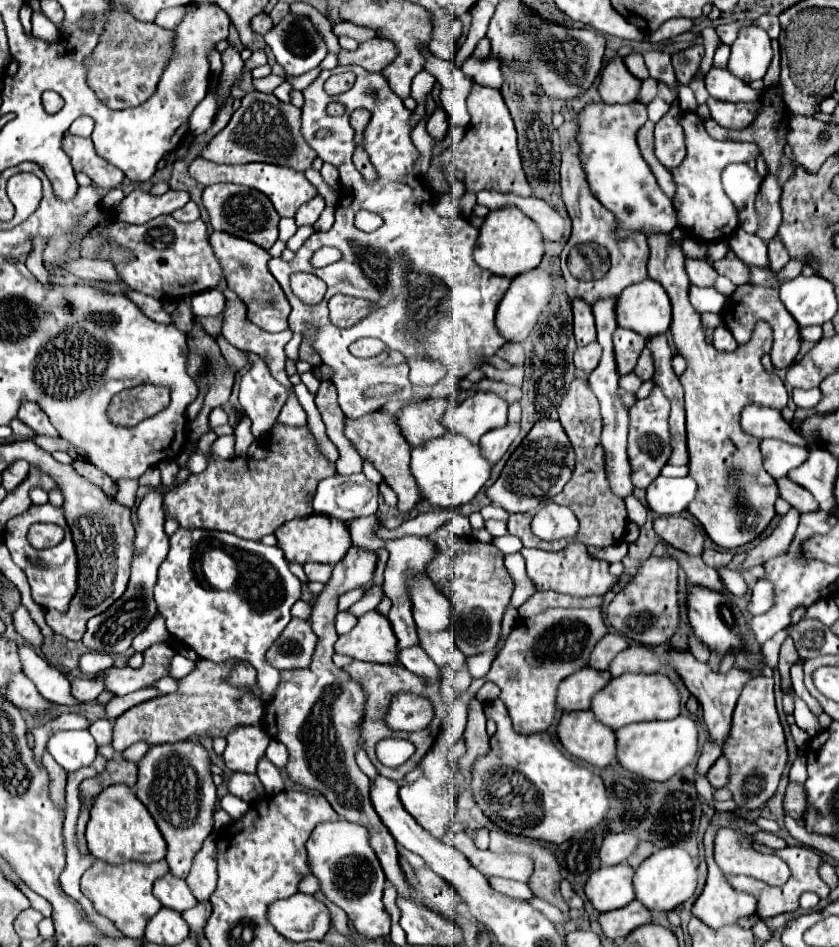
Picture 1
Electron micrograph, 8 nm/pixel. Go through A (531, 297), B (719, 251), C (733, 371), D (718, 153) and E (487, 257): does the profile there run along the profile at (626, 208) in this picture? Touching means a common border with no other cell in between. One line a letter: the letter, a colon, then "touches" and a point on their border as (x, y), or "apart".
A: apart
B: apart
C: touches (657, 234)
D: touches (675, 211)
E: apart

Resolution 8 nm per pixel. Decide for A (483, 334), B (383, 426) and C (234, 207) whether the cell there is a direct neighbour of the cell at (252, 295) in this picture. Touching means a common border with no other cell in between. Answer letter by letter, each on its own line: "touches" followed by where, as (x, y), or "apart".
A: touches (282, 290)
B: apart
C: touches (242, 238)

